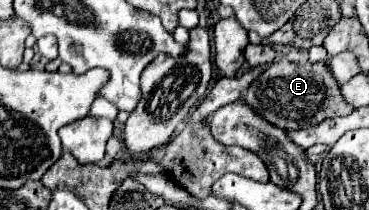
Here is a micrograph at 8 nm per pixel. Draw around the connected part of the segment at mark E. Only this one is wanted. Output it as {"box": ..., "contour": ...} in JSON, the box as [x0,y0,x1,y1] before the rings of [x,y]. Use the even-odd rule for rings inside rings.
{"box":[242,59,352,129],"contour":[[[286,59],[272,63],[258,79],[254,79],[254,83],[242,95],[242,101],[254,107],[262,119],[282,129],[310,127],[328,117],[348,115],[352,111],[352,107],[342,99],[340,87],[324,63],[290,63]]]}

